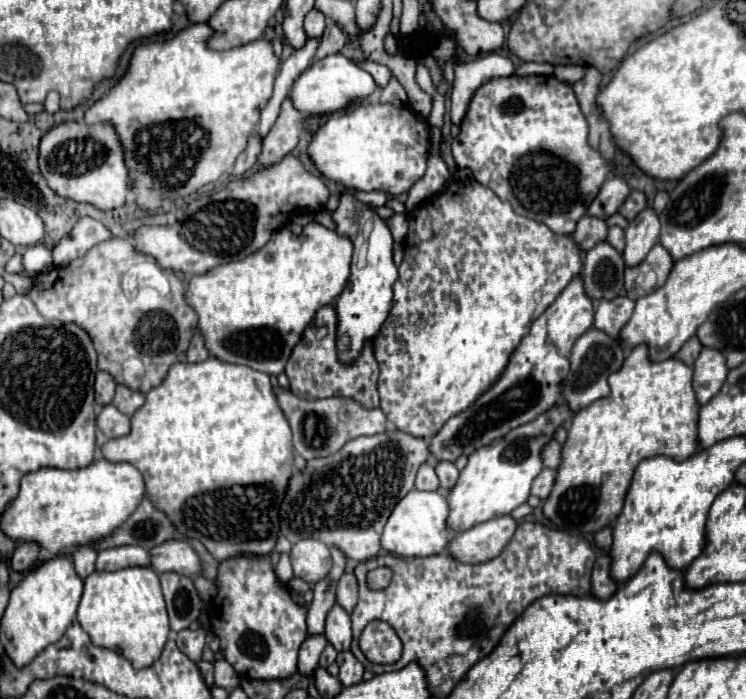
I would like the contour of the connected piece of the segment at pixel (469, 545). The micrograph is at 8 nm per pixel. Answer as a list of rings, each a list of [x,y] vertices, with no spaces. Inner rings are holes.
[[[498,516],[456,534],[448,544],[448,554],[466,564],[480,564],[498,556],[514,532],[516,522],[512,516]]]

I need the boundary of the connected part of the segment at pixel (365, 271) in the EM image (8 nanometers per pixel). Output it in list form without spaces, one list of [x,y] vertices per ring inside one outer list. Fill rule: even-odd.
[[[354,190],[340,192],[340,204],[332,212],[332,220],[336,224],[338,236],[346,236],[354,244],[352,262],[350,262],[350,276],[346,282],[346,288],[336,300],[336,312],[338,312],[338,358],[344,364],[350,364],[360,356],[362,346],[368,340],[374,340],[378,334],[382,322],[388,318],[388,312],[392,308],[392,286],[398,278],[398,268],[394,264],[392,254],[392,234],[386,222],[374,212],[374,208],[366,202],[360,202],[354,198]]]

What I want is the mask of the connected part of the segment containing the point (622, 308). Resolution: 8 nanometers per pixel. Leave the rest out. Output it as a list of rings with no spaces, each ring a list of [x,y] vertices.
[[[616,296],[612,300],[598,300],[596,314],[594,314],[594,328],[606,332],[608,336],[616,338],[622,326],[630,320],[634,312],[634,300],[628,296]]]

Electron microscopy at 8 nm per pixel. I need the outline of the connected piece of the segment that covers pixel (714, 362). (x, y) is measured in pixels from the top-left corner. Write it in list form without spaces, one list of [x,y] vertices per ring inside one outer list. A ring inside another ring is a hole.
[[[702,348],[692,370],[694,370],[694,376],[692,376],[694,394],[696,394],[698,404],[702,406],[712,396],[716,396],[720,392],[720,388],[728,376],[726,360],[720,352],[710,350],[710,348]]]

